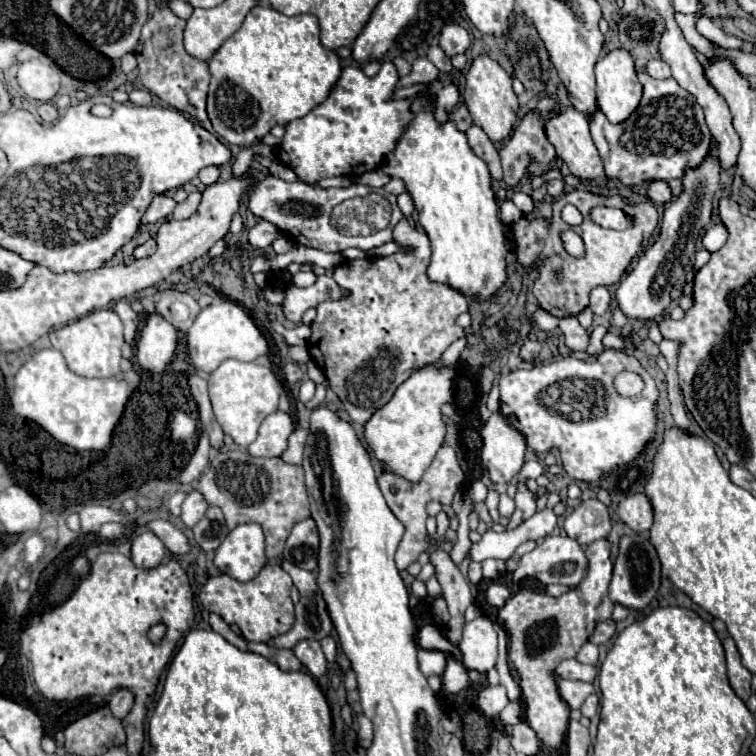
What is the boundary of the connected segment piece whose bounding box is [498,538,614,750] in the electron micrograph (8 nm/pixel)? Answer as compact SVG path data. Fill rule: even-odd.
M598 540L586 548L588 558L588 574L586 578L560 598L552 598L548 594L538 594L532 590L520 590L516 592L504 608L498 612L498 622L504 622L504 628L508 632L508 660L516 666L520 676L520 690L522 690L522 702L524 702L524 718L526 724L536 732L536 736L542 740L542 744L550 750L556 750L566 734L568 728L568 704L560 698L554 670L556 666L566 660L574 658L582 644L590 638L596 620L606 620L612 614L614 604L610 606L608 596L608 584L612 578L612 560L610 560L610 542ZM550 624L552 636L550 642L538 650L530 648L528 634L532 628Z

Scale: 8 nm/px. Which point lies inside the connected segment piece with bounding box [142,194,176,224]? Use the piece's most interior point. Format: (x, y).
(162, 205)

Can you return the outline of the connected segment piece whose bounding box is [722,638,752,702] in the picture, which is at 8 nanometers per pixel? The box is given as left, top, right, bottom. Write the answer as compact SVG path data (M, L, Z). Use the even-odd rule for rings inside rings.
M726 638L724 642L724 650L726 650L726 662L728 662L728 680L730 680L730 686L734 688L734 692L744 700L748 702L752 690L750 690L750 678L752 674L742 666L740 662L740 654L736 650L736 644L732 638Z

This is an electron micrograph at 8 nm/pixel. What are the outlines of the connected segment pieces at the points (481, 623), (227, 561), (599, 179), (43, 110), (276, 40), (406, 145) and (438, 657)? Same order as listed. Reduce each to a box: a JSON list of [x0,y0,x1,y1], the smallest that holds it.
[[458,616,498,670],[214,524,264,582],[546,106,610,188],[8,58,63,126],[208,4,342,148],[382,92,506,302],[418,650,446,676]]

